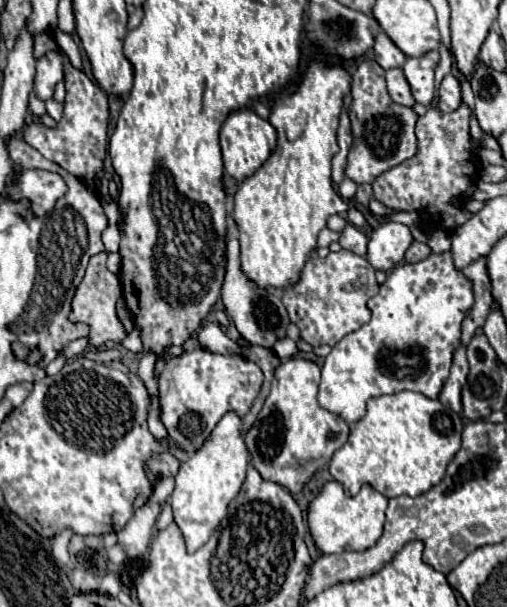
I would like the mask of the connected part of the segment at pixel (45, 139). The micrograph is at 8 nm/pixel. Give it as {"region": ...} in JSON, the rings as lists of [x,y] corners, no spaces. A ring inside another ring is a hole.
{"region":[[[65,63],[65,111],[57,127],[23,127],[23,141],[37,149],[45,159],[61,165],[65,171],[79,179],[95,179],[103,171],[107,157],[107,123],[109,123],[109,105],[107,95],[91,83],[91,79]]]}

